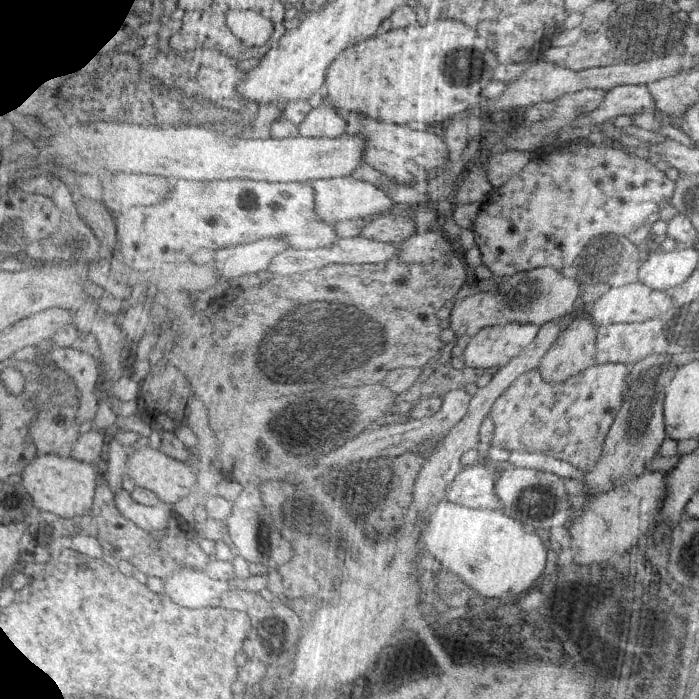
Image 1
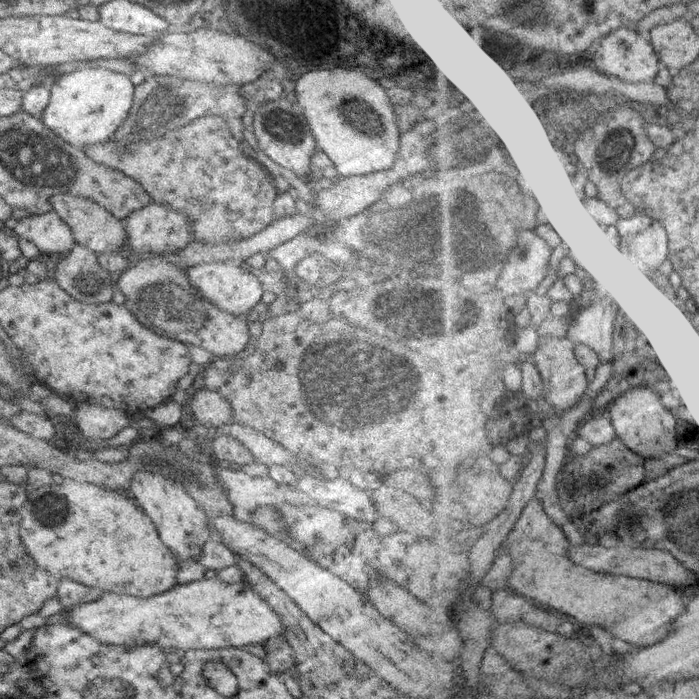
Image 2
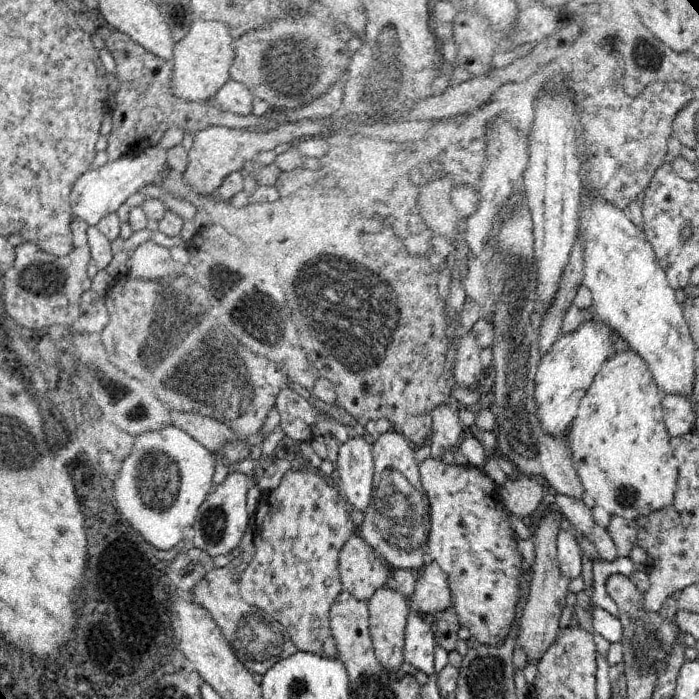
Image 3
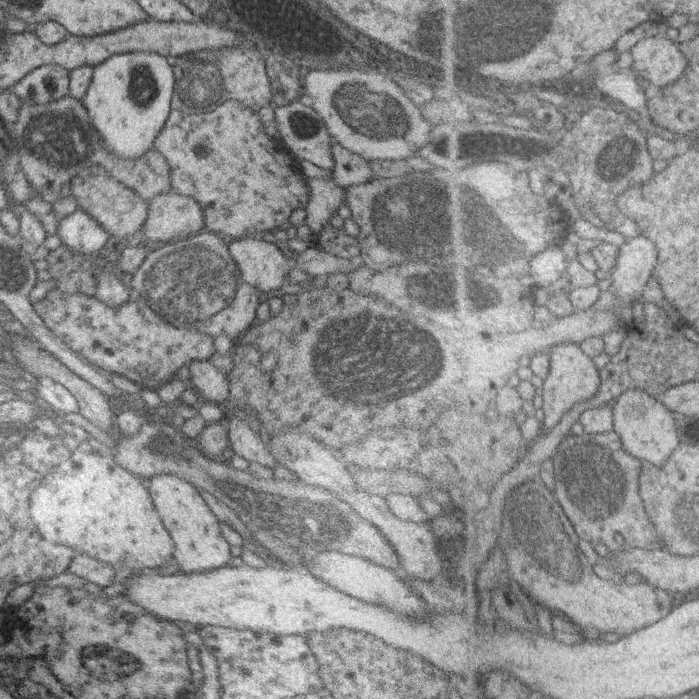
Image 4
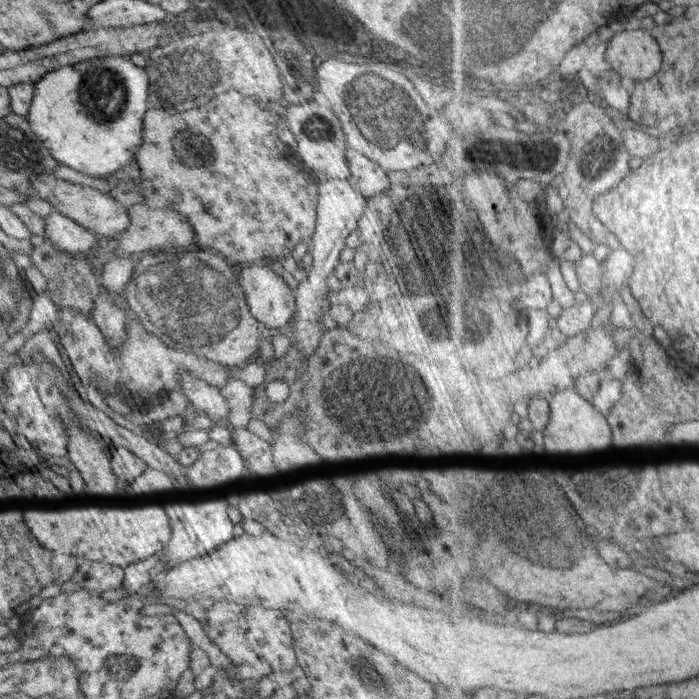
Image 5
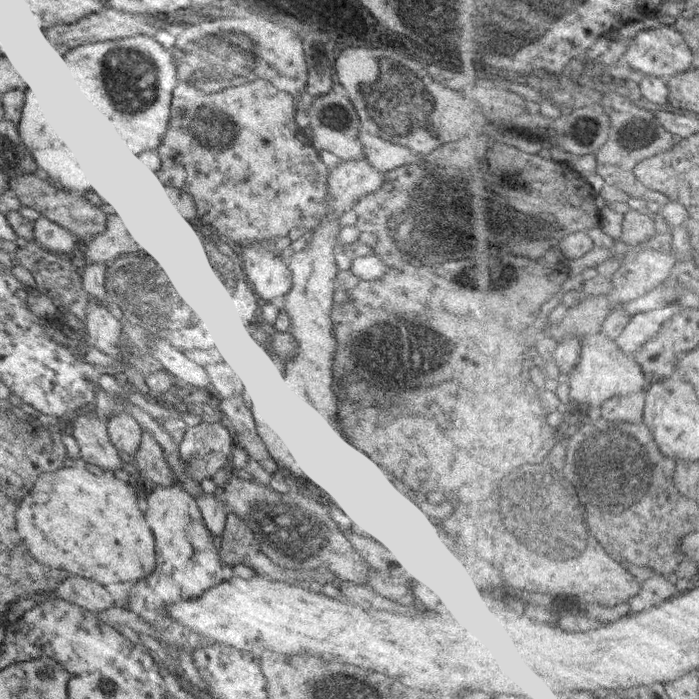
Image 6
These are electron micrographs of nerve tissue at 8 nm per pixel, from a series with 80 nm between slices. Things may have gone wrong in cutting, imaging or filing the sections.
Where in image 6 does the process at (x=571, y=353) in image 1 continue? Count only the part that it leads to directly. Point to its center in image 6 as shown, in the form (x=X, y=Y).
(x=124, y=237)

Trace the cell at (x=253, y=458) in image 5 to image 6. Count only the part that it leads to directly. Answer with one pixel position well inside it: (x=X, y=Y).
(x=238, y=418)

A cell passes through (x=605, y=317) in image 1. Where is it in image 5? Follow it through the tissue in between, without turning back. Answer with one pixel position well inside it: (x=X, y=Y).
(x=101, y=214)

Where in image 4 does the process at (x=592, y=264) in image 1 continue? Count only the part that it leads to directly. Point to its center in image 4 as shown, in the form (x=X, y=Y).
(x=109, y=289)

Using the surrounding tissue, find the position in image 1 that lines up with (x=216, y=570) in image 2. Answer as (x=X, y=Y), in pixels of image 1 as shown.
(x=310, y=116)

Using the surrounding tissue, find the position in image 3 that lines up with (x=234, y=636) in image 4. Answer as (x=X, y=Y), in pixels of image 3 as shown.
(x=666, y=265)

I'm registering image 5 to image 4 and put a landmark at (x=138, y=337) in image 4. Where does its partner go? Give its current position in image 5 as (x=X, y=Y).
(x=135, y=360)

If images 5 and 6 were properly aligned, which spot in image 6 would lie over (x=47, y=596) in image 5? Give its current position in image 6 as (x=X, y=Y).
(x=35, y=610)

